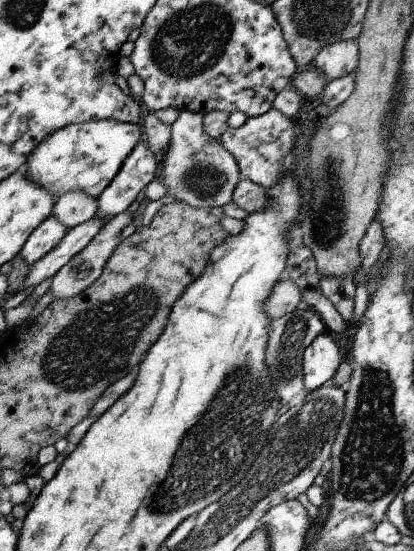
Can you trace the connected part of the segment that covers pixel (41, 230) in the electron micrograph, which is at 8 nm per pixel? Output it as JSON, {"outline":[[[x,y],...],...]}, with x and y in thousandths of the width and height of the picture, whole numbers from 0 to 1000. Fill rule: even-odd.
{"outline":[[[128,390],[118,392],[94,414],[77,421],[75,430],[46,463],[51,470],[75,485],[106,468],[164,423],[159,414]]]}

